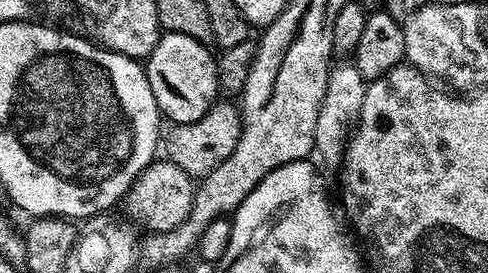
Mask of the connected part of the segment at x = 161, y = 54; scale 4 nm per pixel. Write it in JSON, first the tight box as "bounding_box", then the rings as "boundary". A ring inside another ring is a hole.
{"bounding_box":[143,32,218,125],"boundary":[[[162,32],[143,68],[151,83],[160,116],[170,117],[173,125],[186,125],[203,119],[205,112],[218,100],[217,63],[210,46],[200,45],[189,35]]]}

